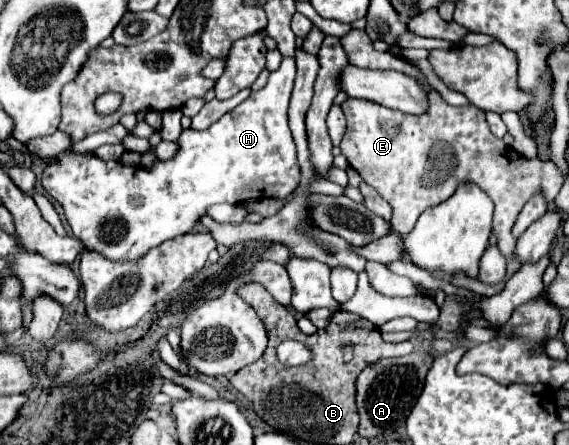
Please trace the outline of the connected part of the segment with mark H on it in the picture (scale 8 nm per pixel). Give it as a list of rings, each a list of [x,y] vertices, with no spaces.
[[[283,58],[281,66],[269,74],[269,80],[267,84],[259,90],[259,92],[251,92],[251,96],[241,102],[237,108],[229,110],[227,114],[223,114],[215,124],[211,124],[207,130],[183,130],[177,144],[179,144],[179,150],[177,154],[171,158],[171,160],[155,160],[151,168],[145,168],[145,166],[125,166],[117,160],[101,160],[101,158],[95,158],[91,152],[87,154],[71,154],[69,150],[65,150],[59,158],[59,164],[49,164],[43,172],[43,178],[41,178],[41,184],[43,188],[47,190],[47,194],[51,198],[55,198],[63,210],[65,210],[65,216],[69,220],[69,226],[73,230],[73,234],[87,244],[87,248],[91,250],[97,250],[101,254],[105,254],[107,258],[113,258],[113,260],[137,260],[141,258],[141,254],[145,254],[145,250],[153,248],[153,246],[159,246],[161,242],[169,240],[169,238],[175,238],[175,236],[181,236],[181,234],[187,234],[193,230],[193,226],[197,226],[201,222],[203,216],[207,216],[207,208],[215,206],[215,204],[221,204],[221,202],[227,202],[227,204],[243,204],[243,202],[249,202],[249,200],[263,200],[263,198],[285,198],[289,196],[295,188],[297,188],[297,178],[301,178],[299,170],[297,170],[297,150],[293,146],[293,138],[291,138],[291,130],[289,130],[289,124],[287,124],[287,108],[289,108],[289,94],[293,90],[293,80],[295,80],[295,60],[293,58]]]

